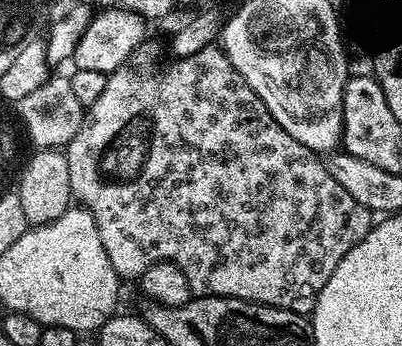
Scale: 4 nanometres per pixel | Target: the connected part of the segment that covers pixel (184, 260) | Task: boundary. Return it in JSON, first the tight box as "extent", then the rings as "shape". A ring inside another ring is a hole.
{"extent":[64,42,372,313],"shape":[[[143,42],[132,57],[133,63],[138,63],[142,68],[123,66],[109,73],[103,94],[85,113],[85,124],[64,148],[73,199],[93,212],[112,266],[118,271],[119,277],[140,278],[152,266],[169,260],[182,267],[194,296],[231,296],[250,300],[254,304],[283,308],[289,312],[313,313],[320,290],[324,290],[328,278],[332,278],[344,254],[348,254],[348,250],[352,250],[370,233],[372,214],[360,206],[360,202],[356,202],[348,190],[338,190],[340,186],[328,186],[330,169],[320,168],[323,157],[292,138],[276,122],[268,106],[233,68],[221,47],[211,46],[191,56],[175,59],[171,68],[154,74],[152,69],[146,67],[157,56],[158,52],[150,42]]]}

